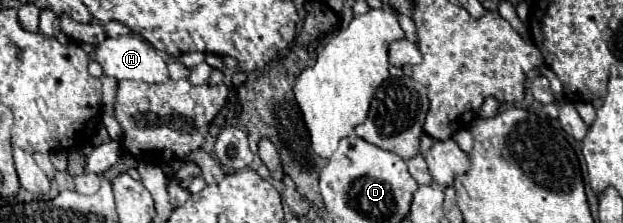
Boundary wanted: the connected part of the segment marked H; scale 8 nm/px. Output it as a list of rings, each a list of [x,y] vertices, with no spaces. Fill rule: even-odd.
[[[138,36],[106,38],[96,48],[96,62],[106,76],[118,80],[142,80],[148,84],[170,80],[162,56]]]

